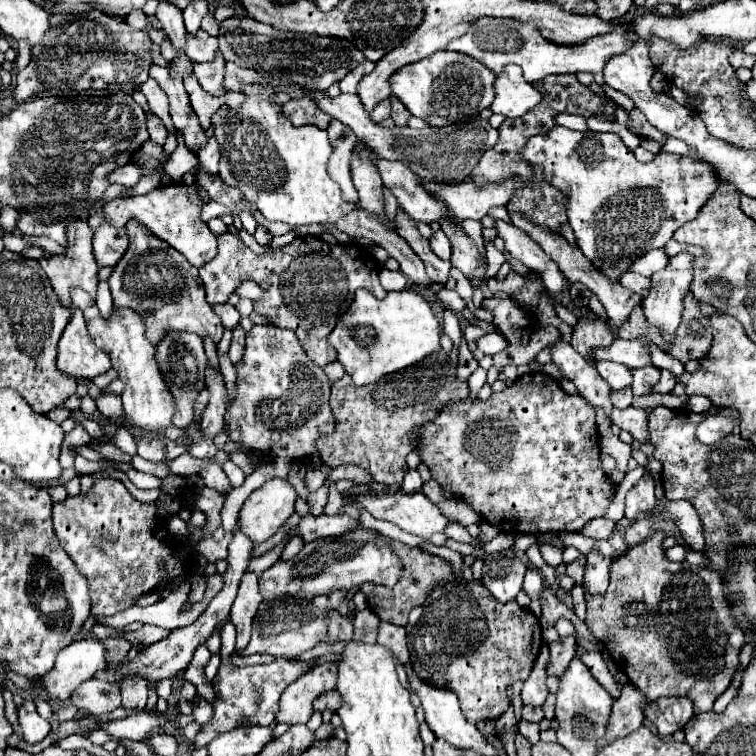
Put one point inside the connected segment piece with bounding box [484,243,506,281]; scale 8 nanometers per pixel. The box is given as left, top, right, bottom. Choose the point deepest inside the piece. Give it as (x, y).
(495, 259)

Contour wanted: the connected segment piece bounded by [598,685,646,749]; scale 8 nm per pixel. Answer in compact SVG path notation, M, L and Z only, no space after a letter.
M624 685L622 695L612 705L610 721L608 721L608 727L606 727L606 737L602 741L598 741L598 749L608 745L610 741L626 737L634 729L642 727L644 705L646 705L644 695L636 687Z

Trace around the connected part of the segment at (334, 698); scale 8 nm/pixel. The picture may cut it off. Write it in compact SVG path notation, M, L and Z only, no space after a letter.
M330 691L322 697L318 697L314 701L314 711L324 711L324 709L330 709L332 713L338 711L338 705L342 705L342 699L338 697L338 691Z

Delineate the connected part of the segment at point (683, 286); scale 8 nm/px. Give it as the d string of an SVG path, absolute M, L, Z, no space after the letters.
M678 253L670 257L668 265L652 275L652 289L642 301L650 325L662 329L664 337L674 337L682 317L682 299L692 281L692 255Z

